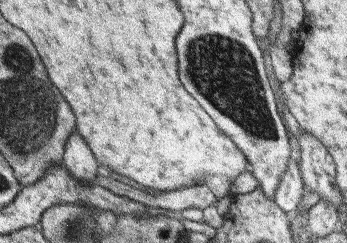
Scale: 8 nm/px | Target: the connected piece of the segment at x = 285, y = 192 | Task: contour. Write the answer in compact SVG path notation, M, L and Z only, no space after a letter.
M296 159L289 161L280 184L277 184L273 201L284 213L296 214L296 206L304 193L304 185Z

